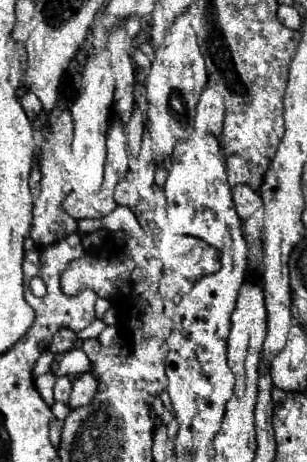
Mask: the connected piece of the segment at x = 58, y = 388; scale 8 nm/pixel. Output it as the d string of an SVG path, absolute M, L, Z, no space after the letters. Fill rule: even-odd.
M70 376L56 378L56 384L54 384L54 400L66 404L66 400L70 396L70 386L72 386L72 378Z

